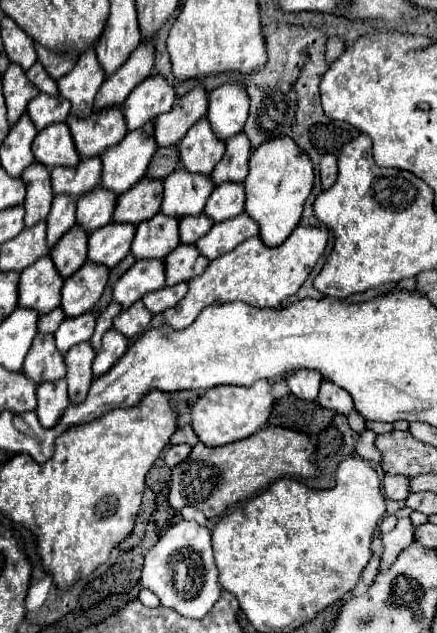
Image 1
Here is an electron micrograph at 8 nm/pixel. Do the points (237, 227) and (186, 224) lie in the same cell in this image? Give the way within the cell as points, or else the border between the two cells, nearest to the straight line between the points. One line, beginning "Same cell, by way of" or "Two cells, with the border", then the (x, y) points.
Two cells, with the border (196, 243), (202, 236), (204, 236), (204, 234), (207, 234), (210, 231), (210, 228), (212, 228), (212, 226), (215, 223)

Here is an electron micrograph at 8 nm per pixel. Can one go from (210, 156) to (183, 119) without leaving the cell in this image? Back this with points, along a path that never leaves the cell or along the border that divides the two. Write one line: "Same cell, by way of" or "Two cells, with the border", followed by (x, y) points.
Two cells, with the border (178, 145), (180, 140), (186, 135), (186, 132), (198, 120), (207, 117)

